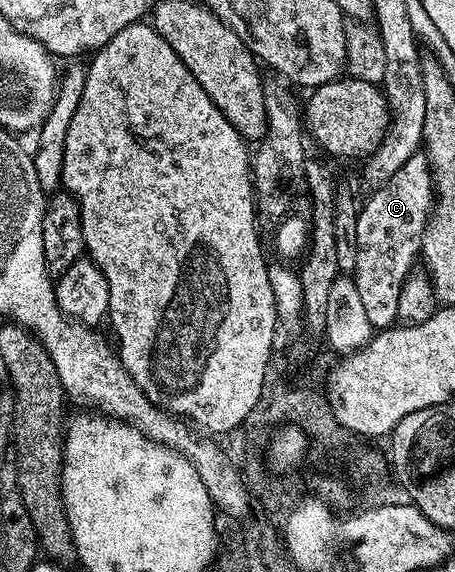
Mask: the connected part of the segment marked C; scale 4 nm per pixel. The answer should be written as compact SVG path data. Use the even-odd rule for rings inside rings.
M419 150L412 154L409 160L404 163L404 166L400 167L395 174L392 175L388 181L382 185L375 187L370 192L371 196L367 198L366 204L364 203L358 210L358 221L356 222L356 266L354 267L352 277L356 284L356 288L360 292L361 304L363 304L365 313L368 314L368 320L374 330L381 330L389 328L398 320L398 307L400 306L400 292L404 286L404 282L409 278L411 272L415 271L416 264L414 259L418 260L422 251L422 239L426 233L426 222L430 219L430 214L434 210L434 179L430 173L430 163L426 157L425 151Z

